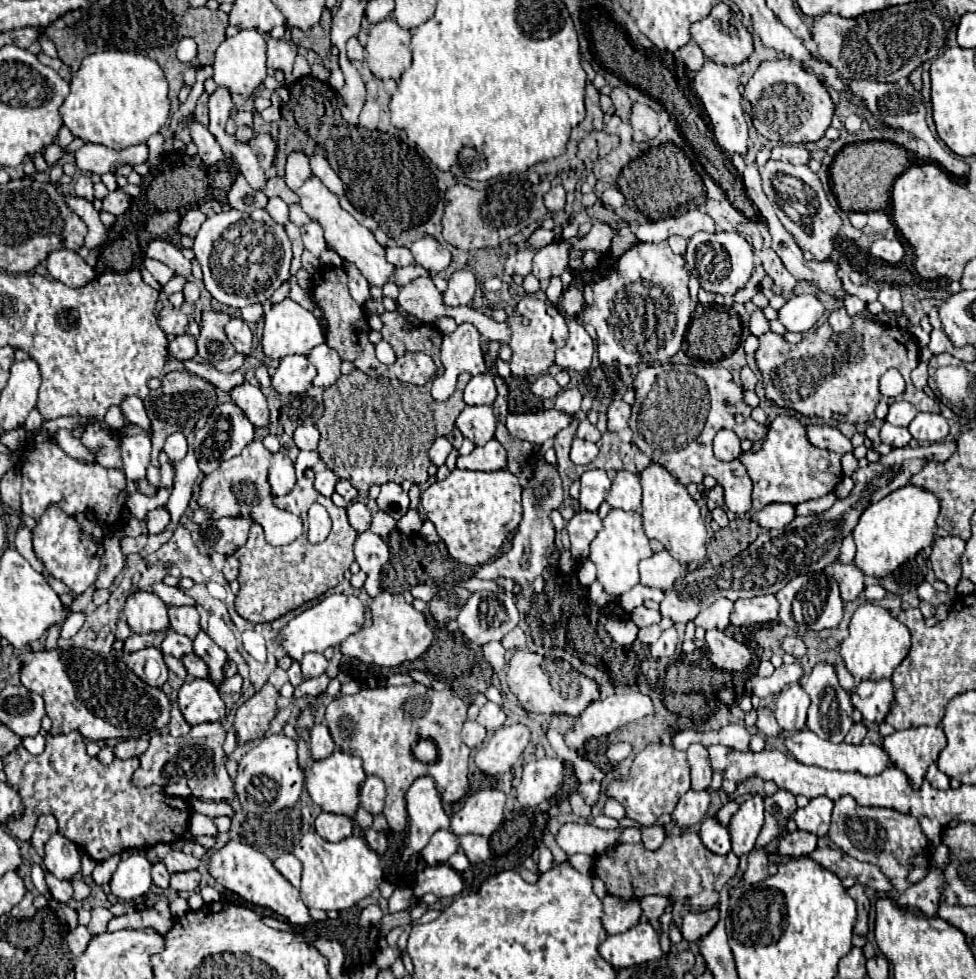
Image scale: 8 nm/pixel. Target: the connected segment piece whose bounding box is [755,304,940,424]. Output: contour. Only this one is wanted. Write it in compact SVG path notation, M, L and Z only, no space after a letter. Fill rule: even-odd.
M839 304L827 318L827 322L823 322L817 330L809 332L799 344L787 344L781 336L777 334L763 334L759 338L759 350L755 352L755 360L757 366L763 374L763 384L765 384L765 392L767 398L771 398L777 406L783 408L793 408L805 416L817 416L829 422L829 418L833 420L841 420L843 416L847 418L847 422L851 424L863 424L863 422L873 422L875 420L875 404L881 400L882 395L879 392L879 378L889 370L889 368L897 368L901 372L901 376L905 378L907 390L907 402L911 402L918 411L939 413L939 404L925 392L917 392L911 386L909 380L909 372L917 366L919 362L919 344L913 338L913 334L909 330L903 330L899 326L887 326L883 322L877 320L875 314L871 314L867 308L863 308L861 314L857 316L849 316L845 306Z

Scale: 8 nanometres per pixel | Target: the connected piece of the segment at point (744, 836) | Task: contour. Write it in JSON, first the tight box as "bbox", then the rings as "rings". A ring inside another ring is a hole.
{"bbox":[729,794,763,856],"rings":[[[753,794],[741,804],[739,812],[733,816],[729,826],[733,852],[737,856],[753,850],[761,826],[763,826],[763,796]]]}

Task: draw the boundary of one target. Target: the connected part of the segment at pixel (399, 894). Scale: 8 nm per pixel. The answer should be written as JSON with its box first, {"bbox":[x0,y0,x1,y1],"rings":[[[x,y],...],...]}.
{"bbox":[389,888,413,912],"rings":[[[397,888],[393,892],[393,896],[389,898],[389,912],[399,912],[405,910],[409,906],[409,900],[413,898],[413,890],[411,888]]]}

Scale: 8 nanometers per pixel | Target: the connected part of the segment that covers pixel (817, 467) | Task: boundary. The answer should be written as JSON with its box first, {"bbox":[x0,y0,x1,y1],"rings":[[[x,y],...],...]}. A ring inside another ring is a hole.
{"bbox":[739,414,843,516],"rings":[[[787,414],[777,416],[769,424],[765,442],[757,452],[743,452],[739,460],[751,472],[753,480],[753,508],[749,510],[749,516],[771,502],[787,502],[795,506],[807,500],[821,498],[833,492],[843,476],[841,454],[811,446],[805,438],[805,428],[801,426],[801,422]]]}

